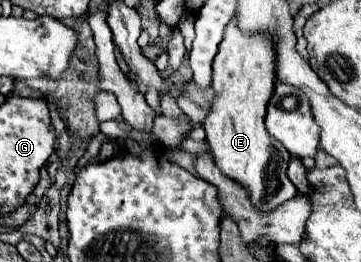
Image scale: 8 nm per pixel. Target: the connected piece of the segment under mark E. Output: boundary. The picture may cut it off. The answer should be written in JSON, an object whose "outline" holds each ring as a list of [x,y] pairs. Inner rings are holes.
{"outline":[[[232,16],[224,28],[224,38],[212,68],[212,88],[216,94],[210,114],[204,120],[204,130],[216,166],[248,190],[250,200],[258,210],[270,212],[296,196],[296,188],[286,176],[290,154],[264,126],[266,106],[276,84],[276,52],[272,50],[272,42],[260,38],[260,34],[240,34],[240,30],[236,30],[236,16]]]}

